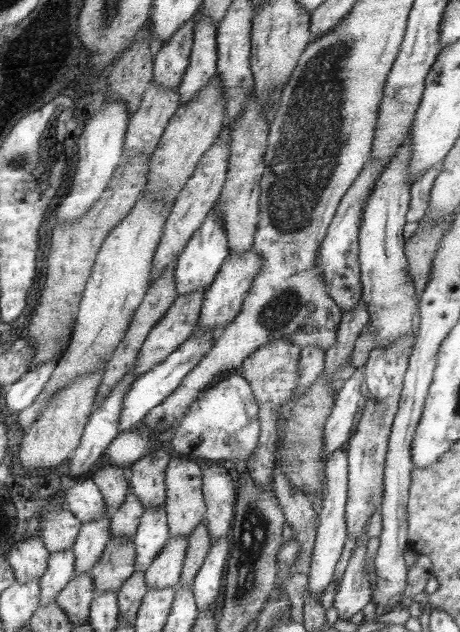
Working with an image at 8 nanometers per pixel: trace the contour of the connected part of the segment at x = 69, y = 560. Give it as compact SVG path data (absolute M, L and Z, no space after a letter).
M72 549L61 552L51 552L46 574L39 578L39 604L45 606L54 602L57 595L76 576L74 569L74 554Z

